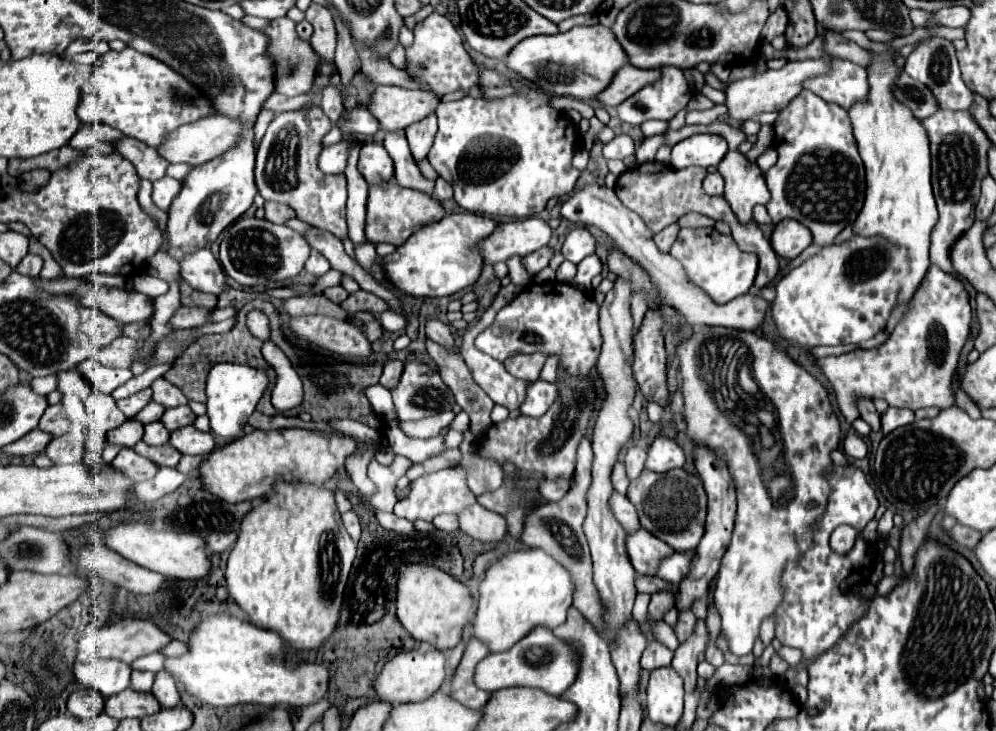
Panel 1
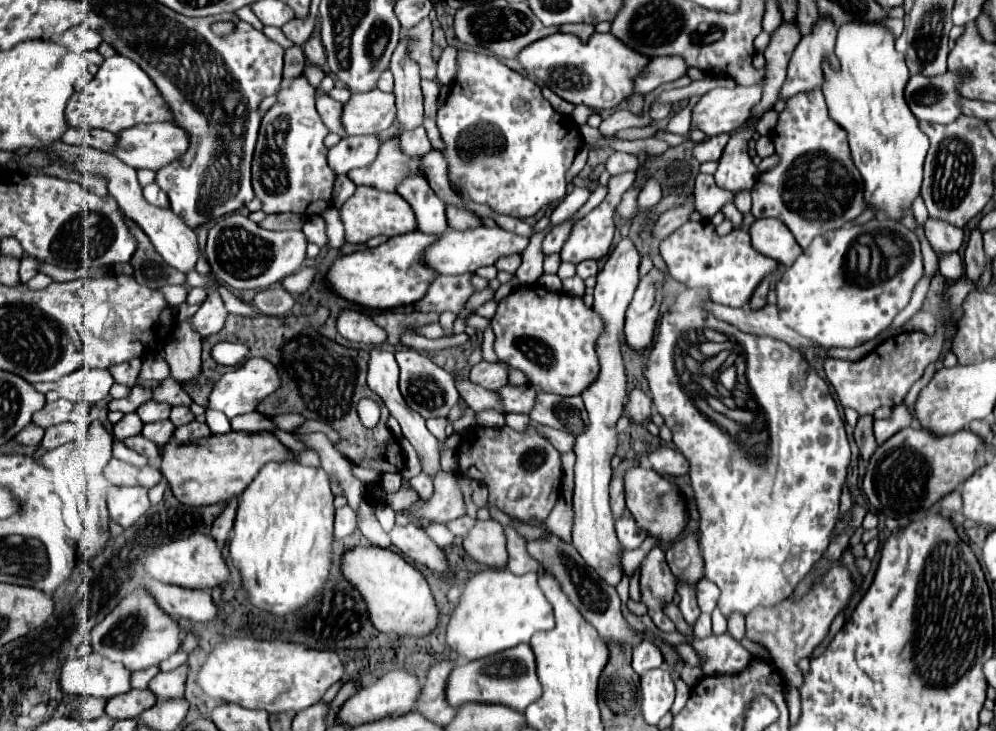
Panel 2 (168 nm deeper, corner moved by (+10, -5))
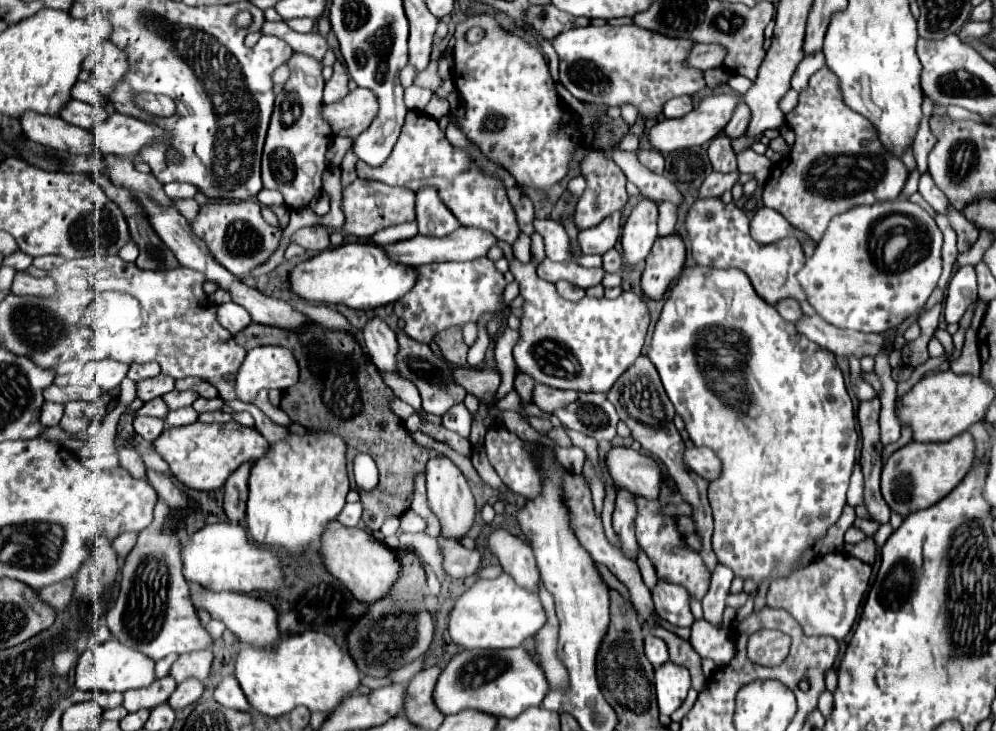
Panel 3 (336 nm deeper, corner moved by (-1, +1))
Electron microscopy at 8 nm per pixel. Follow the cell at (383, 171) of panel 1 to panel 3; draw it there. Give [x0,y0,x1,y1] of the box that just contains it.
[355,111,519,243]

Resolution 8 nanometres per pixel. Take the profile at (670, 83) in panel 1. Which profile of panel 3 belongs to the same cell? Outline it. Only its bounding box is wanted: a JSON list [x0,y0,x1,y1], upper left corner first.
[663,95,693,119]

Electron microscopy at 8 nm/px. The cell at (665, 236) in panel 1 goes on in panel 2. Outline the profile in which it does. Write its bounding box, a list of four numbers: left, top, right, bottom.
[652,203,694,241]

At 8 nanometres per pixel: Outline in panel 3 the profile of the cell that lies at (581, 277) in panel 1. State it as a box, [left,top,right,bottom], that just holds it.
[603,249,621,273]

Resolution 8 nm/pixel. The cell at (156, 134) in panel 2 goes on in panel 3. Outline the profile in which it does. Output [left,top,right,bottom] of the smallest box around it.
[91,113,167,157]

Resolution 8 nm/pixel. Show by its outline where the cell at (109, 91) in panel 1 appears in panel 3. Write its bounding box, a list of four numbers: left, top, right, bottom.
[89,41,129,95]

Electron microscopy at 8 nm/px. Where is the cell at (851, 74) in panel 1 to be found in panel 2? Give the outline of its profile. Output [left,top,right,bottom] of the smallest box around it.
[778,19,838,101]

